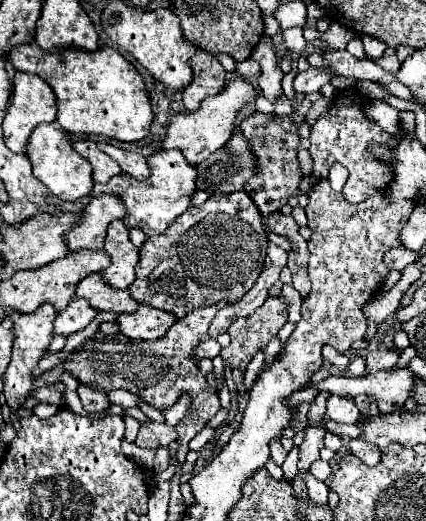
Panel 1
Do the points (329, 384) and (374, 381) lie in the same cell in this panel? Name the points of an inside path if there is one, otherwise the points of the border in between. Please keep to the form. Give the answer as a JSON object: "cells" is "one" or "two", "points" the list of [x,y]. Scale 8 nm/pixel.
{"cells":"one","points":[[352,385]]}

